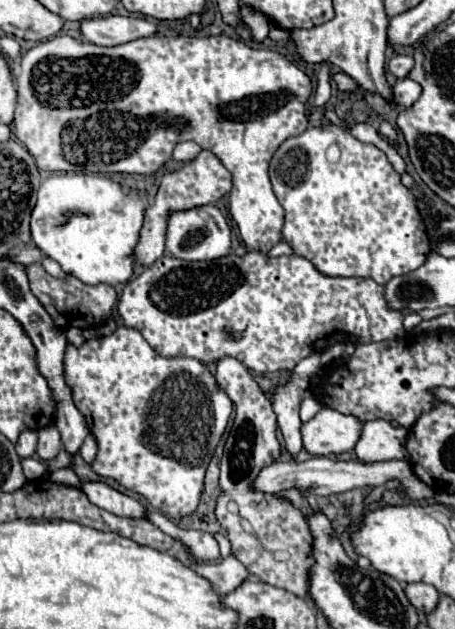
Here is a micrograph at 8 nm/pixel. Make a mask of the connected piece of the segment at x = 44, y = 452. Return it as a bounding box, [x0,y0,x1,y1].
[37,425,61,461]

